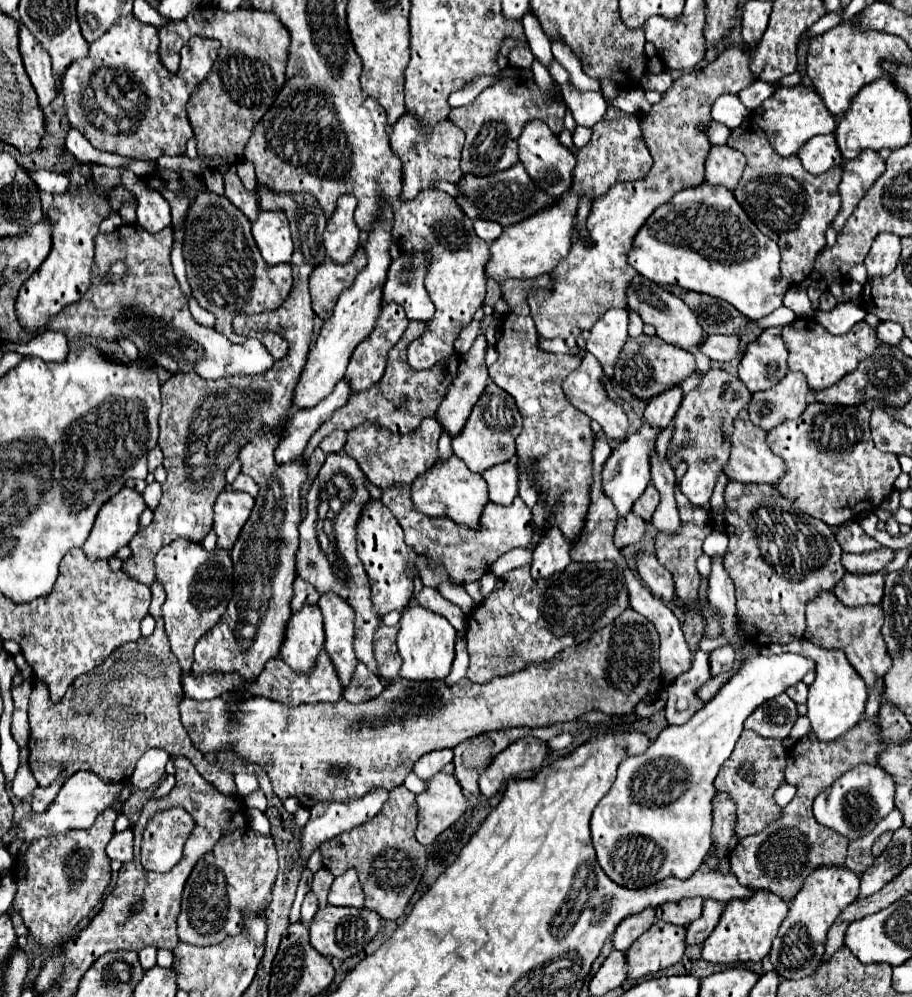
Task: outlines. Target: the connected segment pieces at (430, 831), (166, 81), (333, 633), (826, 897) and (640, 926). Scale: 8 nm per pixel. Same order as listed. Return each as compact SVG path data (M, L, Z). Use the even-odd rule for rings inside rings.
M437 772L427 780L427 790L417 794L419 826L415 838L429 846L441 832L457 822L467 810L467 798L453 774Z
M125 16L121 20L115 22L115 26L105 32L101 38L97 38L91 48L87 58L77 60L73 64L67 66L67 70L63 72L61 78L61 94L65 98L65 112L69 118L69 124L73 128L77 128L95 148L99 150L107 150L107 152L117 152L123 156L131 156L131 158L141 158L141 160L157 160L159 156L179 156L185 154L185 144L187 140L193 136L193 128L189 126L189 118L187 118L187 100L191 96L191 92L195 90L195 86L199 82L205 80L205 76L209 74L215 58L217 58L217 50L219 50L219 42L217 40L209 40L209 38L201 38L201 36L193 36L185 46L183 46L183 54L181 54L181 66L179 72L169 72L161 66L161 58L159 58L159 38L157 38L157 28L139 22L133 16ZM95 76L131 76L131 92L139 94L139 108L131 106L135 110L135 124L125 124L123 128L117 126L117 120L113 120L113 116L109 116L107 112L103 112L97 104L97 96L93 90L93 78Z
M323 594L319 608L325 618L325 650L337 668L341 684L347 686L357 666L353 650L353 608L337 594Z
M825 866L809 874L799 894L791 900L789 914L783 920L779 934L773 942L773 948L769 952L769 960L781 978L799 980L813 974L813 970L819 968L821 956L825 952L829 926L835 922L835 918L847 904L857 900L857 894L859 876L853 874L853 870L845 870L845 866Z
M645 908L641 914L633 914L631 918L625 918L615 934L613 934L613 946L615 950L621 950L621 952L627 952L629 946L645 932L649 930L649 926L653 926L655 922L655 910L653 908Z

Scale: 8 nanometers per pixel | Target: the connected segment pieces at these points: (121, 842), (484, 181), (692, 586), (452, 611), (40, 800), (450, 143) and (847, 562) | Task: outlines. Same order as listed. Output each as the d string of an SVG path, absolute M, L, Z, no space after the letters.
M131 828L113 834L111 842L107 844L107 856L111 860L121 860L121 862L129 862L133 858L133 832L131 832Z
M521 162L511 166L509 170L503 170L485 178L467 174L465 182L461 180L459 186L461 186L461 196L457 196L457 202L463 208L463 212L469 214L469 218L487 218L487 220L499 222L501 226L511 226L515 222L521 222L523 218L555 202L555 198L551 198L549 194L545 194L533 184L533 180L529 178Z
M675 486L675 498L677 498L679 514L681 514L681 528L677 530L675 536L657 534L657 538L655 538L655 554L657 554L657 560L673 574L677 596L683 600L683 604L689 606L689 608L697 608L697 590L699 590L701 574L699 574L695 562L703 554L701 546L703 546L703 540L713 532L713 524L707 522L707 510L705 508L691 506L691 502L685 496L681 496L679 486Z
M423 588L417 594L417 602L421 602L421 606L425 606L425 608L445 616L457 628L457 632L465 632L465 618L467 618L467 614L463 610L459 610L457 604L445 600L439 594L439 590L435 590L435 588Z
M61 772L59 778L57 778L57 782L53 782L51 786L47 786L47 788L37 788L37 790L33 792L33 802L31 802L33 812L43 814L43 812L45 812L45 806L51 806L51 802L57 798L57 794L59 794L63 782L65 782L65 772Z
M403 114L397 124L391 128L391 150L401 158L403 162L403 188L401 188L401 202L413 200L419 190L433 188L433 182L445 180L445 182L459 182L461 180L461 170L459 170L459 160L461 160L461 148L465 142L465 132L457 128L451 120L445 120L443 124L433 126L429 130L429 136L425 138L413 122L409 114Z
M881 548L875 552L863 552L863 554L845 552L841 562L843 562L845 570L851 574L873 574L873 572L881 572L889 564L891 558L893 558L893 550Z

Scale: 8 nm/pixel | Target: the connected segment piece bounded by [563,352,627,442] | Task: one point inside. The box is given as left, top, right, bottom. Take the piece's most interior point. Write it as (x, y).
(582, 387)

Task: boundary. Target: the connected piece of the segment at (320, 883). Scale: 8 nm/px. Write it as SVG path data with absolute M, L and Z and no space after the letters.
M321 868L319 872L315 872L313 876L313 892L319 900L319 908L325 908L327 906L327 892L331 890L331 884L333 884L333 874L329 874L329 870Z

